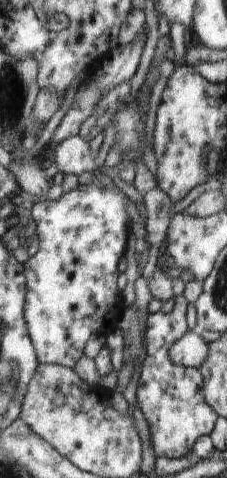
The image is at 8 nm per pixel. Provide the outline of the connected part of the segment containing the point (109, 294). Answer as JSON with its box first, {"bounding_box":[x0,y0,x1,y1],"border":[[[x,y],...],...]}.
{"bounding_box":[24,179,131,369],"border":[[[96,179],[91,185],[78,185],[75,190],[64,192],[56,201],[37,202],[30,216],[36,222],[39,248],[35,255],[24,262],[26,299],[24,319],[39,363],[51,363],[72,369],[83,355],[83,348],[93,334],[103,334],[105,316],[111,306],[121,306],[121,292],[117,291],[120,260],[124,257],[131,230],[125,211],[125,193],[130,189],[108,189]]]}

